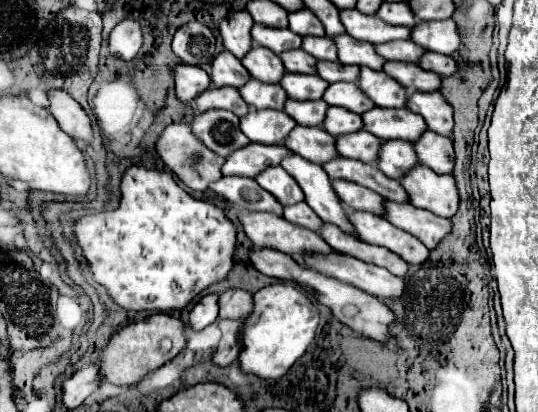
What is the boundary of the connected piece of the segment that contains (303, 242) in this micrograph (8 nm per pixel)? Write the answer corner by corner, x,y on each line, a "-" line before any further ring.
240,212
240,222
246,236
258,248
280,250
292,258
298,258
300,252
336,252
322,240
320,234
298,228
268,212

